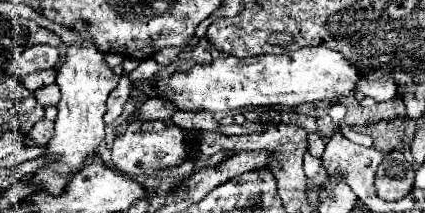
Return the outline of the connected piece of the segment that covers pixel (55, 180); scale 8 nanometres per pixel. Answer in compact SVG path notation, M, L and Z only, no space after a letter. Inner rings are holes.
M87 23L77 35L83 39L81 45L67 45L65 63L57 71L57 85L61 87L61 101L57 103L57 119L55 119L55 135L47 143L47 155L61 155L61 161L53 163L47 169L37 171L35 179L45 183L45 191L51 195L59 195L73 173L77 173L83 165L83 159L89 153L95 153L97 145L105 137L105 101L109 93L119 85L121 75L117 75L107 63L105 55L99 53L95 43L87 35Z

